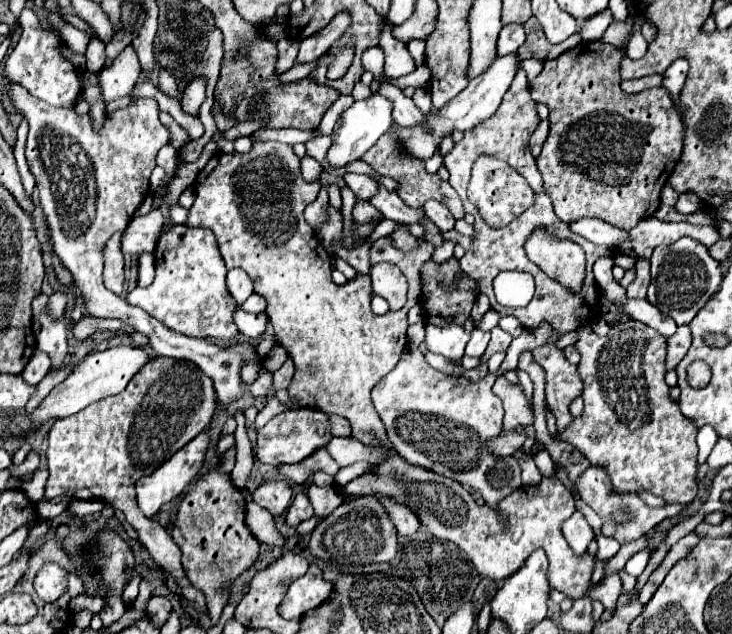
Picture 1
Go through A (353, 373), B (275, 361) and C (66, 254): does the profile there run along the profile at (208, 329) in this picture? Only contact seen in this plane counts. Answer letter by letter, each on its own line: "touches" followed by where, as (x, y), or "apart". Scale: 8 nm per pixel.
A: touches (215, 238)
B: apart
C: touches (162, 322)

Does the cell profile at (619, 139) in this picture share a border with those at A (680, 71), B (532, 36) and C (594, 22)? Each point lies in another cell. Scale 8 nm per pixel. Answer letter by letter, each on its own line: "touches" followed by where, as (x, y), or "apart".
A: touches (670, 95)
B: touches (556, 56)
C: touches (592, 40)

